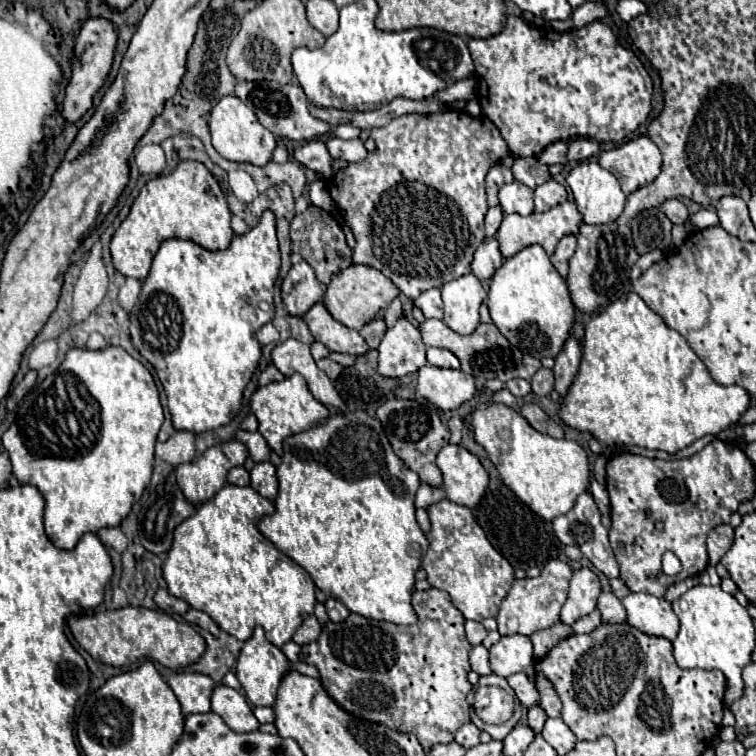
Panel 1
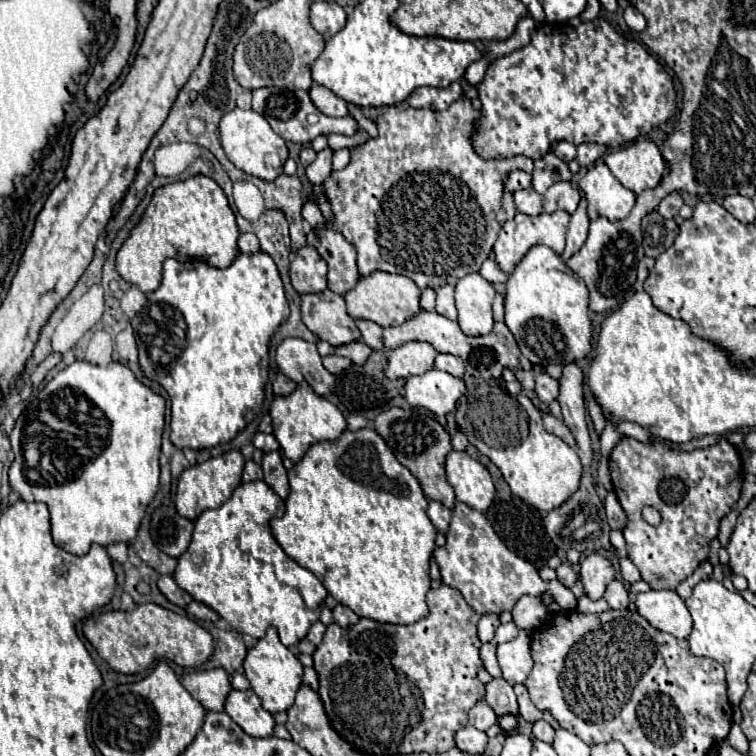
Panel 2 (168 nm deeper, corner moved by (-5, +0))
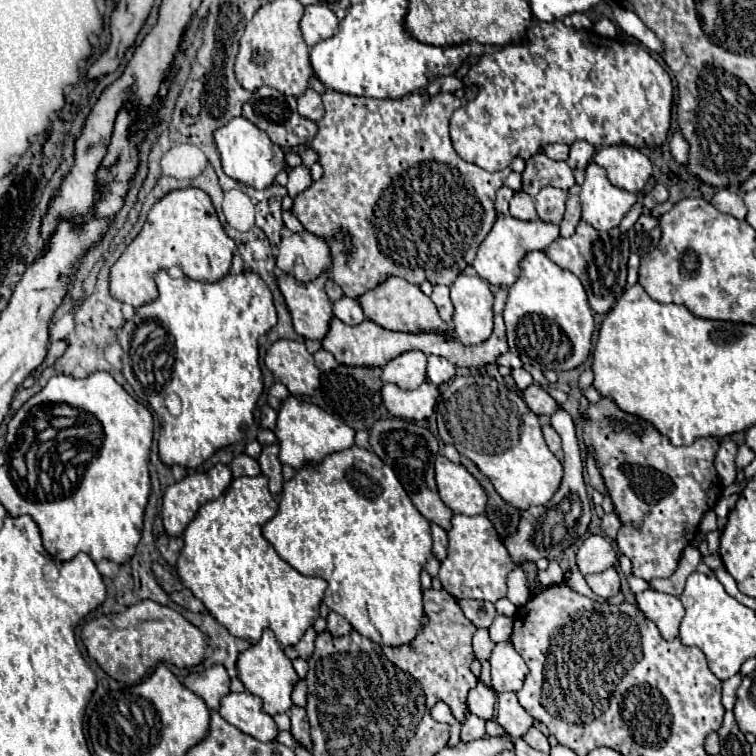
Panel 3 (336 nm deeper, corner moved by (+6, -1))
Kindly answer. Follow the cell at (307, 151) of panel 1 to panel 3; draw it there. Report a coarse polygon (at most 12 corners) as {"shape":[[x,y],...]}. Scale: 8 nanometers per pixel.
{"shape":[[236,117],[214,133],[224,173],[254,189],[286,167],[283,149]]}

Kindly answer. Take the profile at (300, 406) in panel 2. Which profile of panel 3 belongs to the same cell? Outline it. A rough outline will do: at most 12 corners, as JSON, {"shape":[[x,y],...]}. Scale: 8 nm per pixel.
{"shape":[[288,397],[278,411],[280,461],[294,469],[354,445],[356,431]]}

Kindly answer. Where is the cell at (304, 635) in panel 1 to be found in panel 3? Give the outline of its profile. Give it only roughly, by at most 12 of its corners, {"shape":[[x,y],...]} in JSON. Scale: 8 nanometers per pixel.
{"shape":[[310,627],[304,637],[284,647],[288,659],[308,659],[314,651],[316,631]]}

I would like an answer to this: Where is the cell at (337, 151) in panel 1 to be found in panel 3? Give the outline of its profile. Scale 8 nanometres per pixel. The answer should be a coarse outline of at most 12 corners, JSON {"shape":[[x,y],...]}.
{"shape":[[304,165],[288,173],[288,195],[294,199],[308,189],[310,169]]}

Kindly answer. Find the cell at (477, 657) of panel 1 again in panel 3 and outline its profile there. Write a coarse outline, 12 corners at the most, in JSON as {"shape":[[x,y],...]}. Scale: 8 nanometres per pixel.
{"shape":[[488,629],[474,633],[474,655],[478,661],[490,659],[496,643]]}

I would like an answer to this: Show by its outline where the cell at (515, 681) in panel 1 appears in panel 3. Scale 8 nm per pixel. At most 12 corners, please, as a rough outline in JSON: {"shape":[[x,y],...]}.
{"shape":[[514,693],[498,695],[496,721],[508,735],[522,737],[534,719]]}

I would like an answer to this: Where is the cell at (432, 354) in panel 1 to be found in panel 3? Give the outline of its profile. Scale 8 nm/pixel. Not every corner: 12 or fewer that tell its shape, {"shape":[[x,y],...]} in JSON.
{"shape":[[428,357],[428,381],[448,383],[456,367],[444,357]]}

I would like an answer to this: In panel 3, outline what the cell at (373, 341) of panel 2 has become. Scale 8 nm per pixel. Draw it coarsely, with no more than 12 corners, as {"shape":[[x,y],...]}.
{"shape":[[342,297],[334,315],[348,325],[364,321],[360,301]]}

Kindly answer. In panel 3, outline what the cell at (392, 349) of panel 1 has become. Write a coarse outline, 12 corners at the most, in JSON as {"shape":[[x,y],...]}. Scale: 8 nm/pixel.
{"shape":[[406,351],[382,367],[382,381],[418,389],[426,355]]}

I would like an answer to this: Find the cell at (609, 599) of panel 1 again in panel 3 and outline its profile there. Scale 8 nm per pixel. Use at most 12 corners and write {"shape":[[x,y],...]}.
{"shape":[[614,567],[586,575],[586,583],[602,599],[620,591]]}

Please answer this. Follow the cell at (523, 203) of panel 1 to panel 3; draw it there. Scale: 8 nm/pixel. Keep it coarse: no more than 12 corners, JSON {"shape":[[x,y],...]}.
{"shape":[[524,191],[510,201],[512,217],[534,221],[534,201]]}

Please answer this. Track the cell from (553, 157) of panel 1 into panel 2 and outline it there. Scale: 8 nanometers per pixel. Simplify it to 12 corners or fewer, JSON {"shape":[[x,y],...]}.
{"shape":[[559,142],[553,150],[557,158],[569,162],[575,158],[575,144]]}

